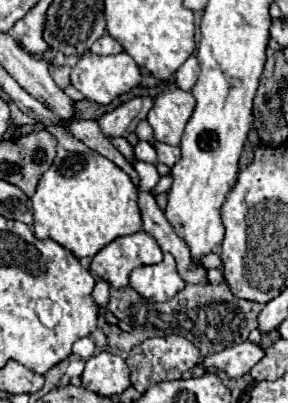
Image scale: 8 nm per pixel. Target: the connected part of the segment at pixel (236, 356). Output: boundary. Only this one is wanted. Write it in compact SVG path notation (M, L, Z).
M242 342L230 348L224 348L222 352L214 352L214 356L206 356L200 364L206 368L206 372L222 370L228 378L242 378L248 374L248 370L258 364L264 356L264 350L252 342Z

